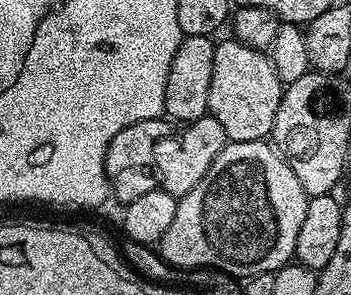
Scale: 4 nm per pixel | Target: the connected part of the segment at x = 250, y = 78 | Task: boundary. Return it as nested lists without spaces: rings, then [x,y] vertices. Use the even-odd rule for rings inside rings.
[[[234,37],[215,43],[207,110],[221,124],[221,129],[225,129],[230,142],[257,141],[270,136],[284,86],[282,77],[264,52],[246,47]]]

